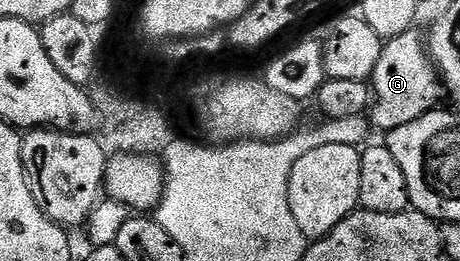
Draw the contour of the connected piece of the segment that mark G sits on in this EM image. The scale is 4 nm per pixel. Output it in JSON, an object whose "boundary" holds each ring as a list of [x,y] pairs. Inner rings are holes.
{"boundary":[[[416,28],[408,29],[403,35],[388,38],[382,44],[379,63],[375,63],[371,78],[371,104],[367,110],[374,130],[403,127],[403,123],[411,123],[425,113],[432,113],[440,102],[437,100],[443,97],[443,82],[437,66],[429,60],[426,42],[417,32]]]}

